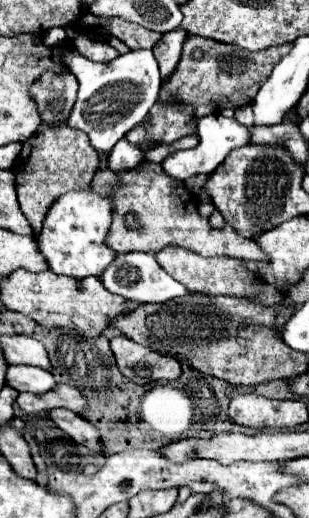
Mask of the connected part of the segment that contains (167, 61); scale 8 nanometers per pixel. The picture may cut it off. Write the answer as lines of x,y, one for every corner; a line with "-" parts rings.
177,28
173,32
163,34
163,38
155,44
153,54
155,54
157,62
159,62
161,80
167,80
173,74
173,70
175,70
179,58
181,58
181,46
183,46
185,36
187,36
187,32

